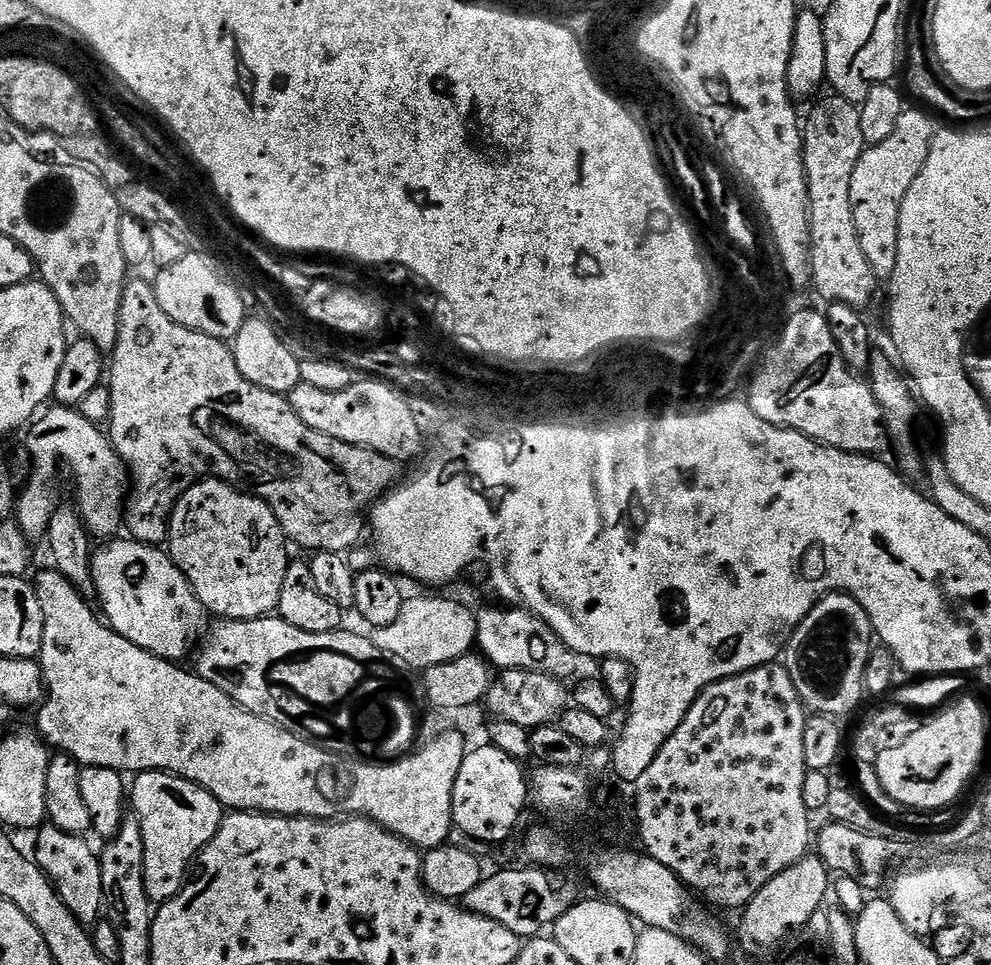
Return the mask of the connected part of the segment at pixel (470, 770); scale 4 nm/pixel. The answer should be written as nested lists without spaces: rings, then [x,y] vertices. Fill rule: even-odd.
[[[484,742],[481,748],[467,753],[462,762],[462,770],[458,770],[458,778],[454,782],[452,795],[452,822],[457,833],[465,832],[472,840],[481,840],[484,844],[500,844],[516,828],[520,815],[524,812],[524,803],[530,800],[530,780],[522,769],[521,761],[510,758],[510,754],[502,754],[494,745]]]

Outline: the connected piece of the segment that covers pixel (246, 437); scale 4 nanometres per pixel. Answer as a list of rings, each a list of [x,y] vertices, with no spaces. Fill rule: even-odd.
[[[132,278],[125,283],[118,314],[118,342],[116,349],[110,353],[106,387],[110,394],[110,418],[106,425],[106,435],[111,441],[113,450],[120,455],[122,462],[128,468],[130,477],[130,495],[124,509],[123,527],[126,532],[128,528],[127,535],[131,539],[139,540],[142,544],[163,545],[168,539],[168,521],[171,520],[174,506],[180,501],[182,494],[186,490],[190,490],[190,486],[194,486],[199,480],[215,478],[238,482],[243,491],[266,502],[272,513],[278,518],[280,529],[284,532],[285,537],[293,545],[296,543],[300,548],[309,548],[309,553],[312,554],[318,552],[344,554],[359,545],[356,543],[363,538],[364,532],[366,536],[366,513],[372,505],[401,479],[401,465],[397,461],[369,448],[338,442],[338,438],[330,438],[326,434],[318,434],[318,430],[310,430],[310,426],[306,426],[306,422],[302,422],[302,418],[298,418],[298,414],[294,414],[294,410],[281,393],[262,390],[262,386],[254,386],[254,382],[250,382],[242,374],[242,370],[238,370],[238,362],[234,358],[231,347],[225,341],[214,338],[210,334],[202,334],[198,330],[190,330],[186,326],[174,322],[170,318],[170,314],[166,314],[166,310],[162,310],[162,306],[158,306],[156,289],[149,281],[147,284],[144,280]]]

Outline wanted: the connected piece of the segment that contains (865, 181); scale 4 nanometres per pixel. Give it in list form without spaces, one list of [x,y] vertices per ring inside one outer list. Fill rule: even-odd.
[[[909,107],[898,118],[898,126],[894,126],[894,134],[886,138],[886,142],[878,142],[865,147],[858,158],[858,166],[854,166],[854,174],[850,178],[850,206],[854,210],[854,226],[858,230],[858,242],[862,246],[862,254],[866,254],[866,262],[870,262],[870,270],[874,270],[877,281],[887,282],[894,274],[894,266],[898,266],[898,218],[902,198],[906,198],[906,190],[914,186],[914,178],[918,178],[918,170],[926,166],[926,154],[930,154],[930,146],[934,135],[932,120],[927,111]]]

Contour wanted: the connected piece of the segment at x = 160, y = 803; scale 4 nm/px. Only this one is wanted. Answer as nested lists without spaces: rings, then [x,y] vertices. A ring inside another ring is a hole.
[[[153,770],[139,773],[133,780],[130,806],[140,820],[142,842],[146,842],[146,894],[153,902],[163,902],[174,898],[184,887],[194,861],[220,829],[226,812],[212,793],[182,776]]]

